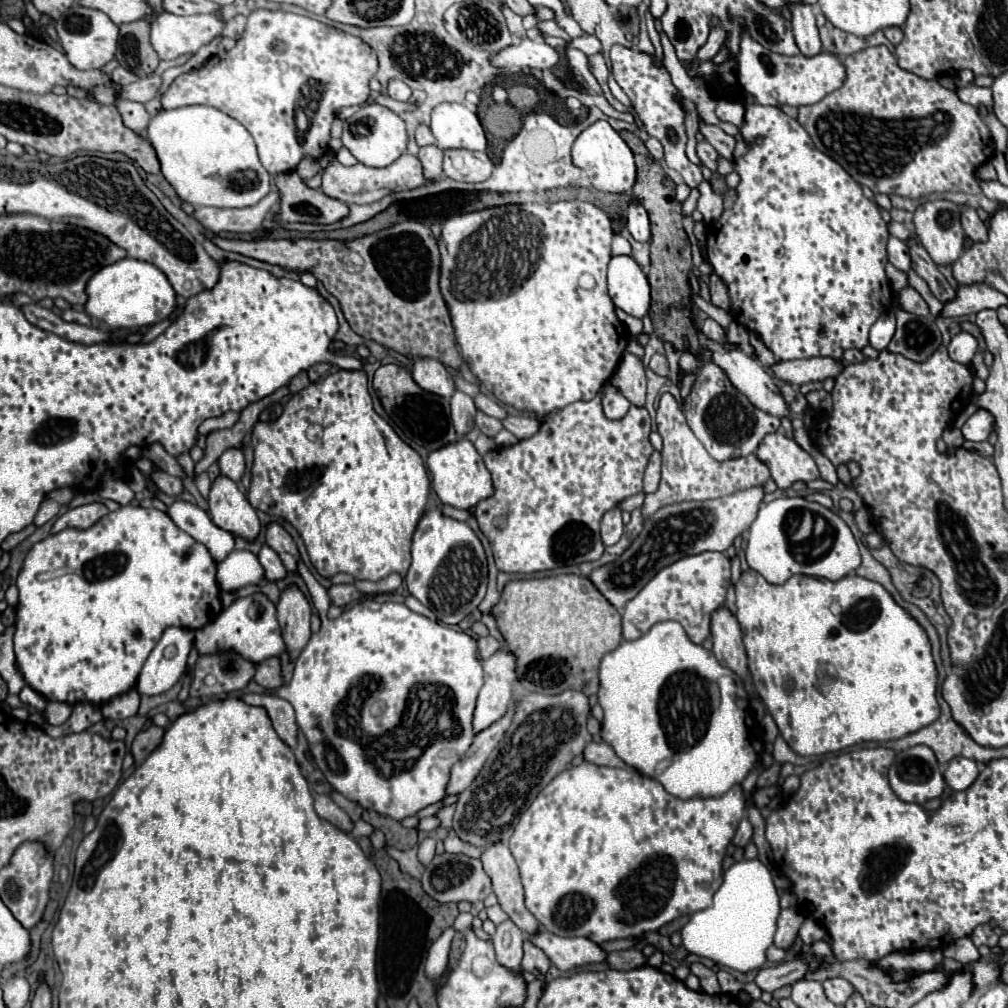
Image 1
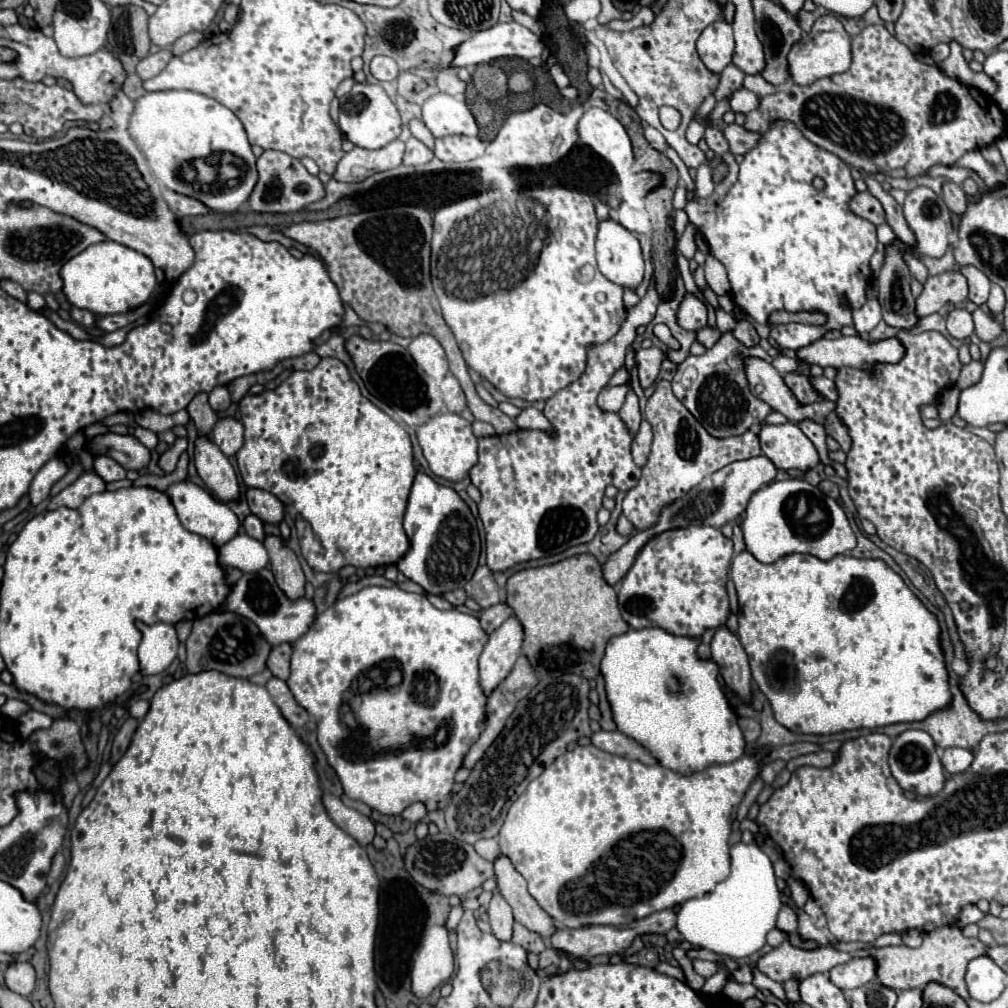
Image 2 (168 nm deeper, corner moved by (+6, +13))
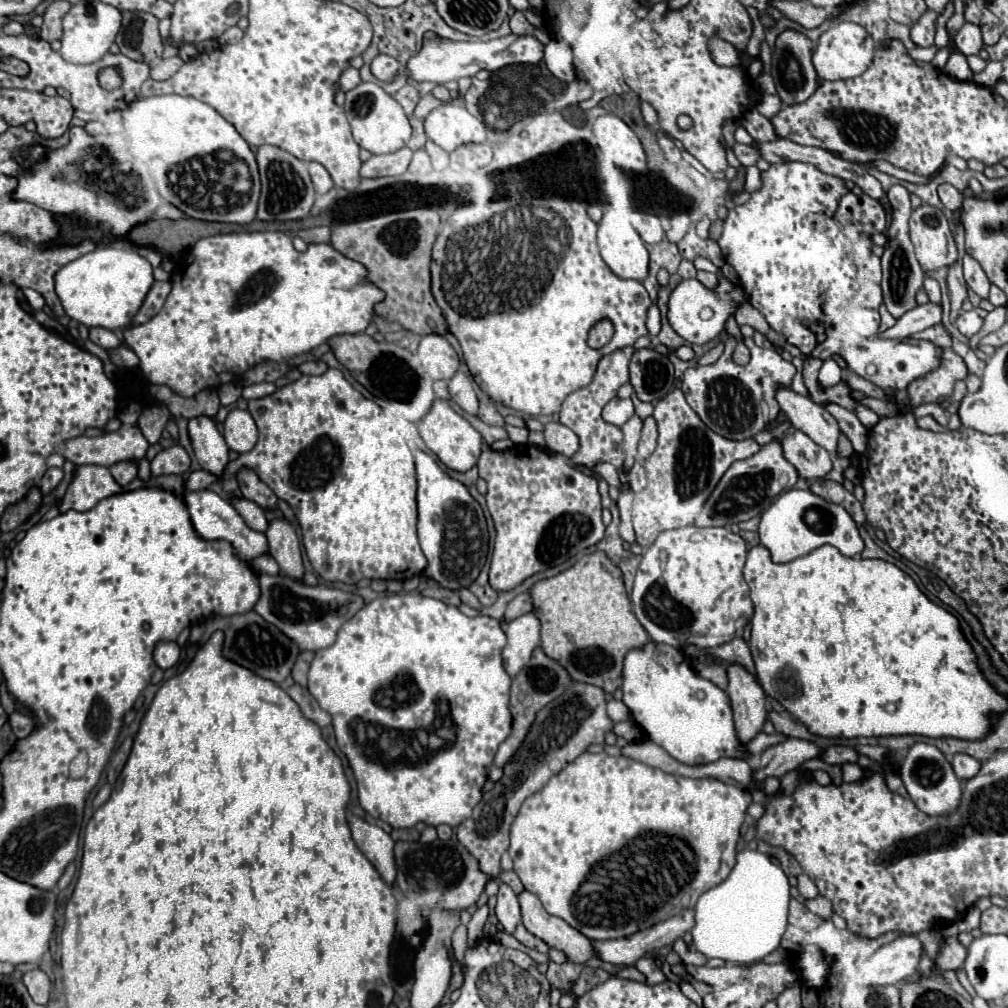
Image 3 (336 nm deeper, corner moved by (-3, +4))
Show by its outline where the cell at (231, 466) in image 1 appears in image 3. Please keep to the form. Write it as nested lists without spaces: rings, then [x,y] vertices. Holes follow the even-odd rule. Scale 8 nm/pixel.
[[[232,409],[224,421],[224,439],[236,453],[246,453],[256,445],[258,429],[248,411]]]

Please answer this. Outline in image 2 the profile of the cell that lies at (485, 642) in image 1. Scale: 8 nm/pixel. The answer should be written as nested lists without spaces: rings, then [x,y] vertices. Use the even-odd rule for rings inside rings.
[[[495,604],[495,606],[491,606],[491,608],[487,608],[487,610],[481,612],[479,622],[481,622],[485,634],[491,634],[491,632],[497,630],[511,614],[513,614],[513,610],[511,610],[507,604]]]

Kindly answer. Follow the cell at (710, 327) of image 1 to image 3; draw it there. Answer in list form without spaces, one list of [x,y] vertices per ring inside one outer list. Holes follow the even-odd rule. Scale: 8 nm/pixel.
[[[718,269],[718,285],[716,289],[706,289],[698,279],[684,279],[676,285],[676,289],[670,293],[668,299],[668,321],[670,327],[688,343],[708,343],[714,337],[718,337],[724,331],[724,323],[730,315],[734,315],[734,311],[740,307],[740,303],[744,301],[744,291],[740,285],[730,283]],[[702,309],[712,309],[712,317],[704,319],[700,313]]]

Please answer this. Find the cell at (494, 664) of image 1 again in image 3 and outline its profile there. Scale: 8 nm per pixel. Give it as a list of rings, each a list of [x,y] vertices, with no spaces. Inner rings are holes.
[[[534,613],[520,615],[508,623],[508,643],[502,651],[504,669],[510,677],[516,677],[520,669],[530,661],[532,651],[540,643],[540,619]]]

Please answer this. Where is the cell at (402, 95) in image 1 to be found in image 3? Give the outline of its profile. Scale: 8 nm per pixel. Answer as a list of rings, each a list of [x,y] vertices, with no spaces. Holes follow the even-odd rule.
[[[378,53],[378,55],[372,59],[370,69],[372,69],[372,75],[374,75],[376,79],[380,79],[380,81],[392,81],[394,75],[398,73],[400,65],[398,65],[398,61],[396,61],[394,57],[384,55],[384,53]]]

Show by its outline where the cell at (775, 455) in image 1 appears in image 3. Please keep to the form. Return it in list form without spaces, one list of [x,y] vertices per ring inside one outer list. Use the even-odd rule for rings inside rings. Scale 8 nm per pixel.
[[[792,431],[782,439],[784,457],[798,469],[804,479],[822,479],[832,469],[832,461],[826,449],[816,445],[802,431]]]

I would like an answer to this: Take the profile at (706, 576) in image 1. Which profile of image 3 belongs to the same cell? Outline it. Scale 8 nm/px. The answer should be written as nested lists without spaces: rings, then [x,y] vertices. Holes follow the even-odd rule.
[[[682,527],[670,529],[658,535],[658,539],[644,551],[632,589],[632,609],[648,631],[650,639],[656,643],[666,643],[672,647],[682,647],[684,643],[696,645],[698,649],[718,647],[740,635],[736,629],[736,619],[744,616],[750,619],[754,607],[750,599],[750,589],[744,581],[742,569],[746,559],[746,543],[740,535],[732,533],[728,527]]]

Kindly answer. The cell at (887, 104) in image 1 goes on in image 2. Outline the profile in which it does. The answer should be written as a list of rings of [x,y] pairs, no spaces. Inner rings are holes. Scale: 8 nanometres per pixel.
[[[885,26],[863,28],[851,38],[851,52],[853,60],[847,72],[815,80],[809,86],[785,82],[785,86],[779,86],[775,94],[761,98],[759,108],[745,116],[745,130],[763,134],[769,128],[769,122],[783,118],[793,122],[807,140],[833,152],[849,166],[871,176],[883,172],[893,178],[923,176],[935,164],[953,166],[965,152],[985,148],[999,136],[1007,134],[1005,114],[1001,114],[989,94],[973,86],[963,86],[959,80],[945,76],[937,66],[919,62],[905,44],[885,30]]]

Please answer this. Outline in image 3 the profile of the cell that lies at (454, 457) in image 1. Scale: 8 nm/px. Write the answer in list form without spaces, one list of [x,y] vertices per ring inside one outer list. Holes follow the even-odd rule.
[[[434,399],[428,413],[418,421],[418,429],[420,429],[420,435],[422,435],[424,443],[426,443],[426,447],[430,451],[434,451],[440,457],[440,461],[444,465],[448,465],[450,469],[468,471],[470,467],[476,465],[478,455],[482,451],[482,435],[462,415],[458,415],[450,407],[450,401]]]

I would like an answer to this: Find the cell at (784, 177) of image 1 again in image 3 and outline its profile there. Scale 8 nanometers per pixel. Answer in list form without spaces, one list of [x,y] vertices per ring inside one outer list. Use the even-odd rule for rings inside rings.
[[[792,161],[770,165],[770,169],[762,173],[762,181],[762,189],[754,191],[748,203],[730,209],[728,217],[724,219],[722,237],[718,239],[718,245],[722,249],[724,259],[736,269],[746,301],[766,317],[768,325],[774,331],[782,333],[788,343],[796,345],[804,355],[808,355],[816,347],[814,333],[806,325],[802,325],[802,319],[808,319],[812,315],[808,311],[808,295],[816,297],[818,301],[824,301],[826,293],[834,283],[850,285],[856,289],[856,249],[860,247],[870,255],[872,243],[866,235],[860,235],[858,243],[852,243],[834,219],[838,199],[848,191],[842,179],[818,171],[814,165]]]

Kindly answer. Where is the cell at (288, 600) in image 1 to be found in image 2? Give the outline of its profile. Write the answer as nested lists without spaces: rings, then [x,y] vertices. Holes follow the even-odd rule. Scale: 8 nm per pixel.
[[[267,536],[263,544],[269,552],[277,586],[283,590],[283,594],[287,594],[289,600],[299,600],[305,594],[305,574],[299,566],[297,556],[277,536]]]

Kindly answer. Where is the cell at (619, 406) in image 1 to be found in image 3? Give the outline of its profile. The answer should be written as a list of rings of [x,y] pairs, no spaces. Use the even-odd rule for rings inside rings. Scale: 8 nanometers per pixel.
[[[616,397],[616,399],[612,399],[610,403],[606,403],[604,409],[602,409],[602,417],[604,417],[608,423],[616,425],[616,427],[624,425],[632,415],[634,415],[634,405],[632,405],[630,399],[618,399],[618,397]]]

